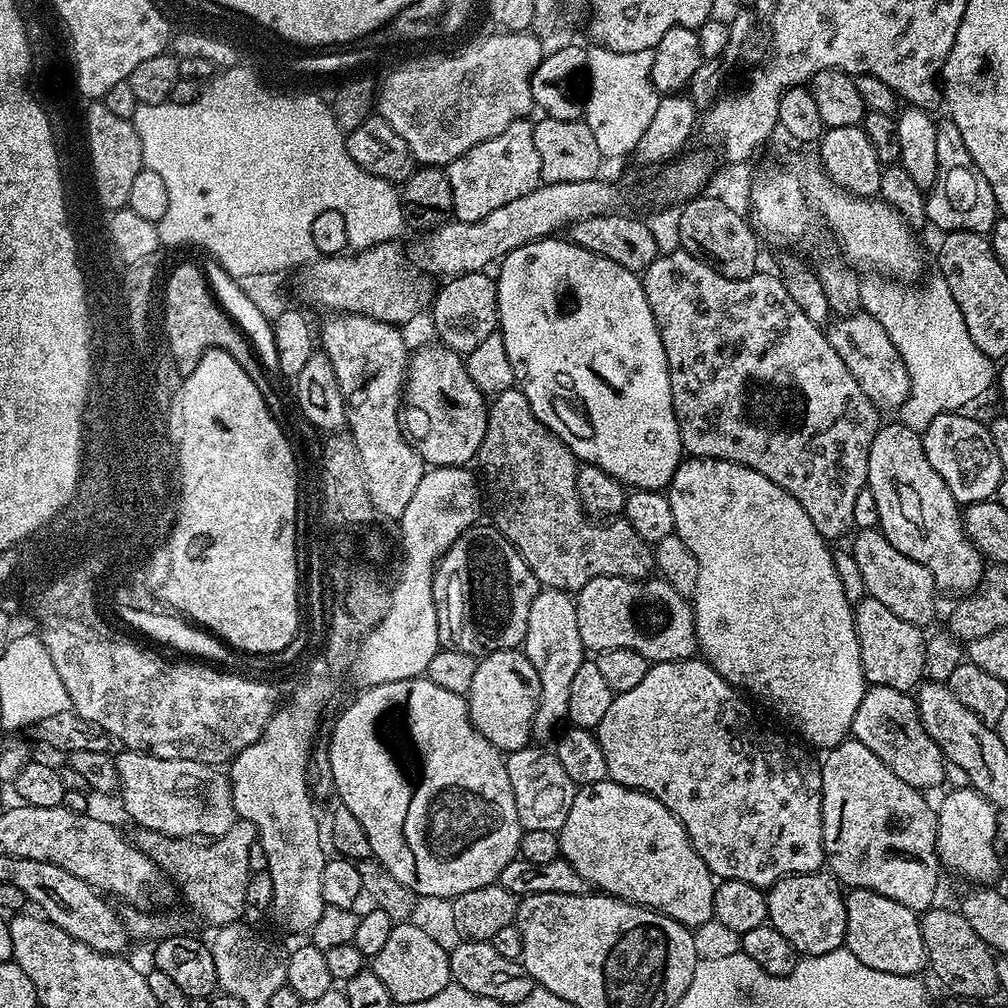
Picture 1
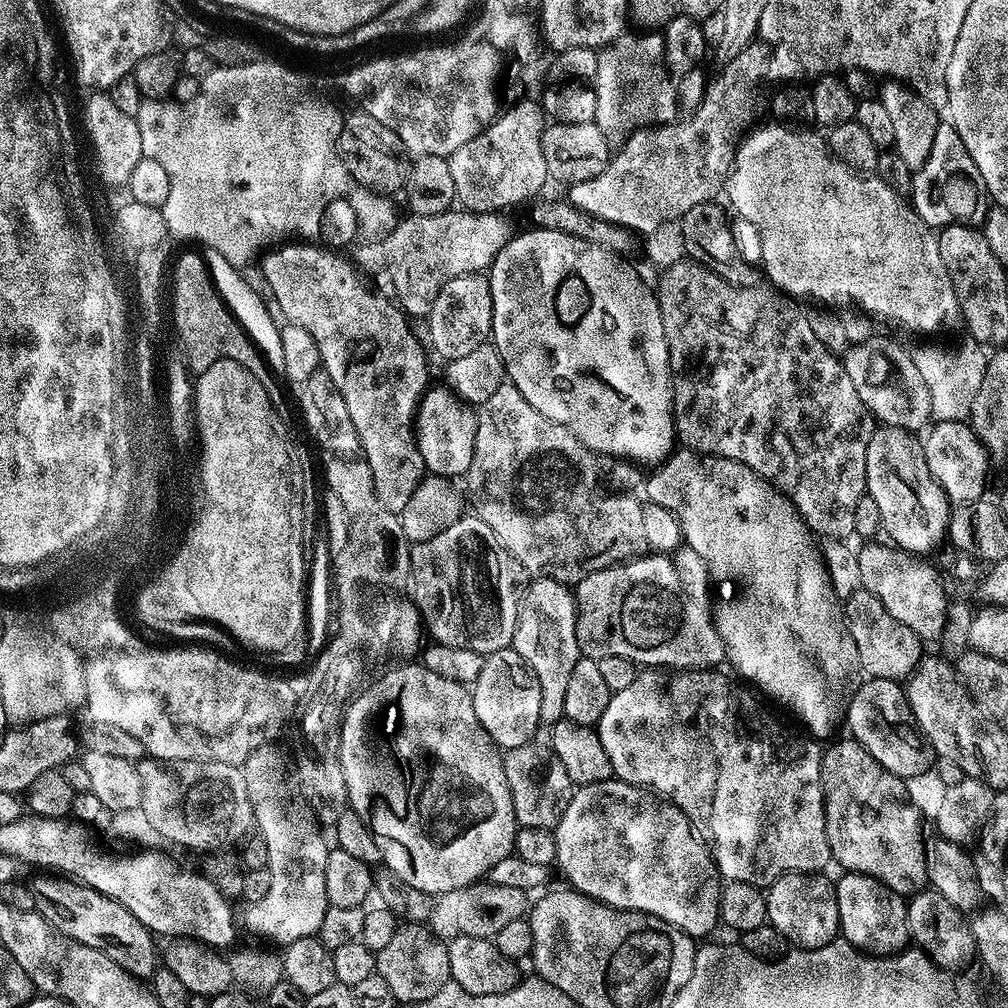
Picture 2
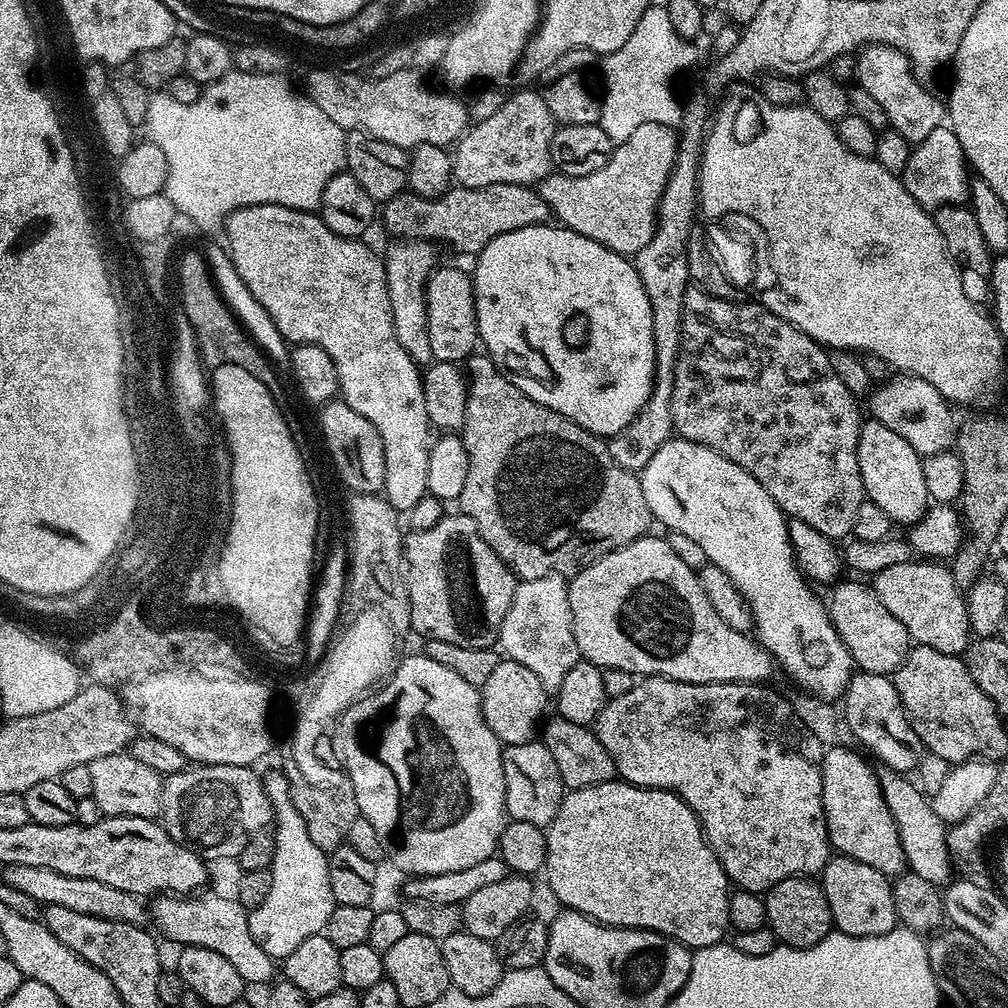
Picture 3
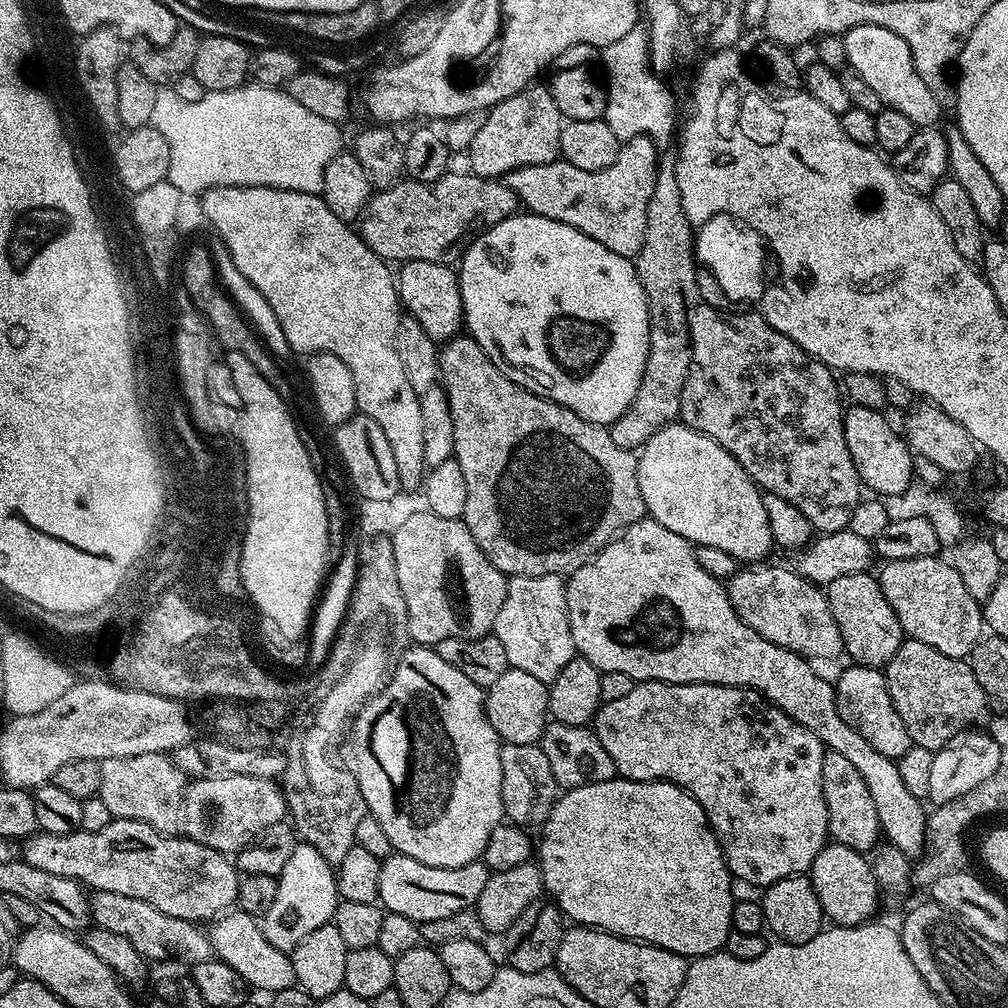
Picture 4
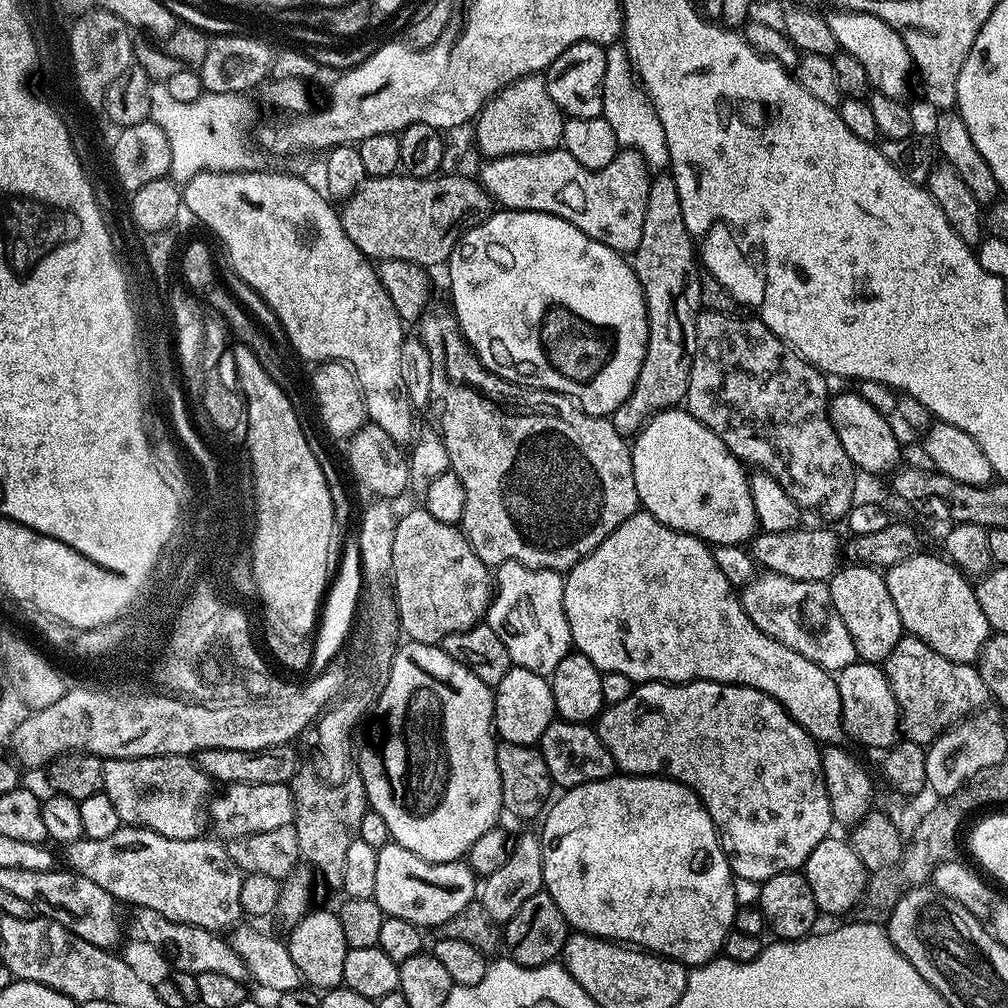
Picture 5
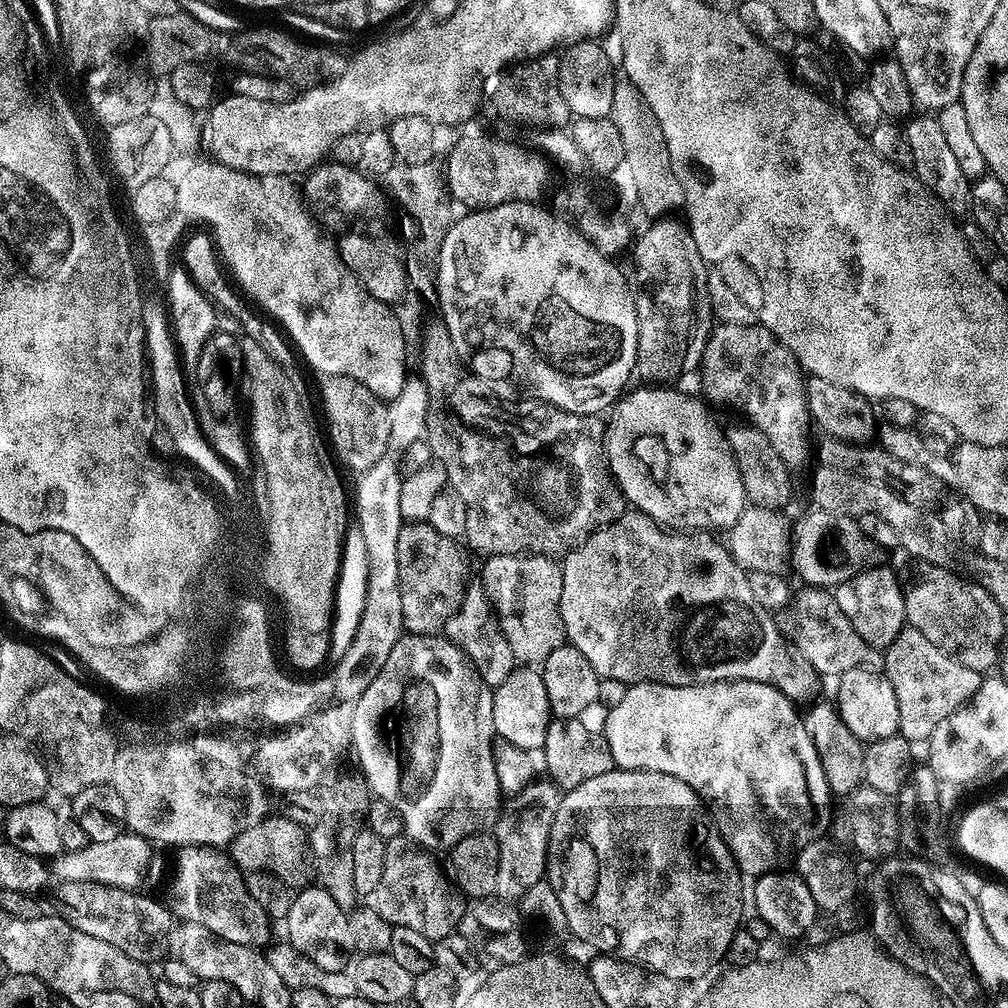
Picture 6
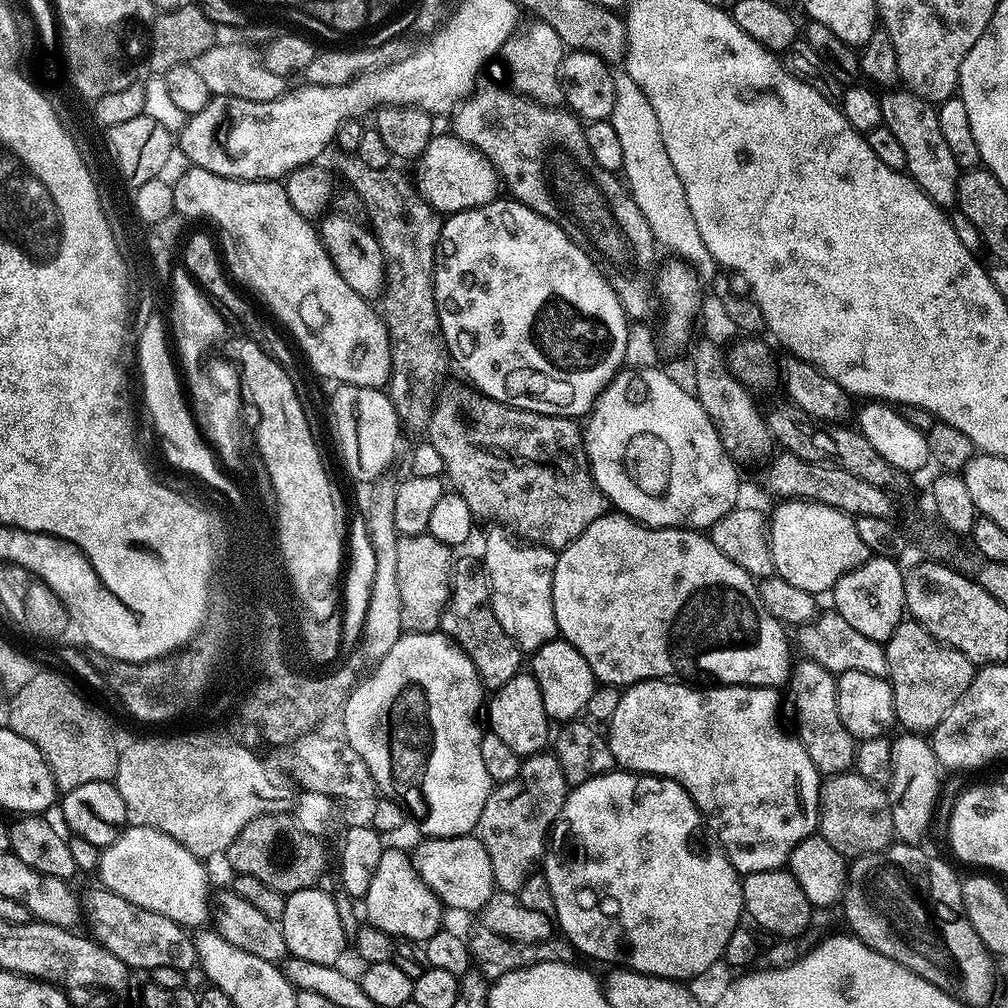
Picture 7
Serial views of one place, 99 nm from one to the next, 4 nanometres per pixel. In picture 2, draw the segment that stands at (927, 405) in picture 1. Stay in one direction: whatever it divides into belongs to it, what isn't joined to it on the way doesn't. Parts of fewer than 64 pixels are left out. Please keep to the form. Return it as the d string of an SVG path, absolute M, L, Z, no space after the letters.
M972 342L956 353L920 348L912 352L912 360L918 366L918 374L922 374L922 382L926 382L926 390L930 390L933 419L967 421L972 415L974 398L978 398L978 389L982 387L982 374L986 374L985 349Z

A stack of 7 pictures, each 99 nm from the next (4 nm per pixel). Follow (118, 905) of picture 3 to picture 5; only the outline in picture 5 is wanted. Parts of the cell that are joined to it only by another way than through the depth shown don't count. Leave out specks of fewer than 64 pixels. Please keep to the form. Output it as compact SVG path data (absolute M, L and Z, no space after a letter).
M136 908L136 932L152 948L157 948L177 972L205 972L222 974L225 978L247 981L249 973L246 962L238 956L231 943L223 935L189 924L175 924L154 910Z

